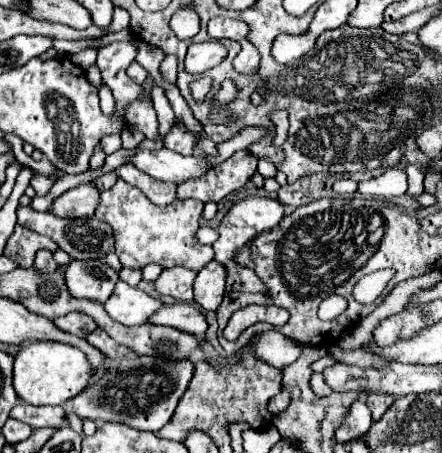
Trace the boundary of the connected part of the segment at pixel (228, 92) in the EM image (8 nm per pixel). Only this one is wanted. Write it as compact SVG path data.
M224 81L220 91L216 93L216 105L224 105L228 101L232 101L236 97L236 87L232 85L232 81Z

